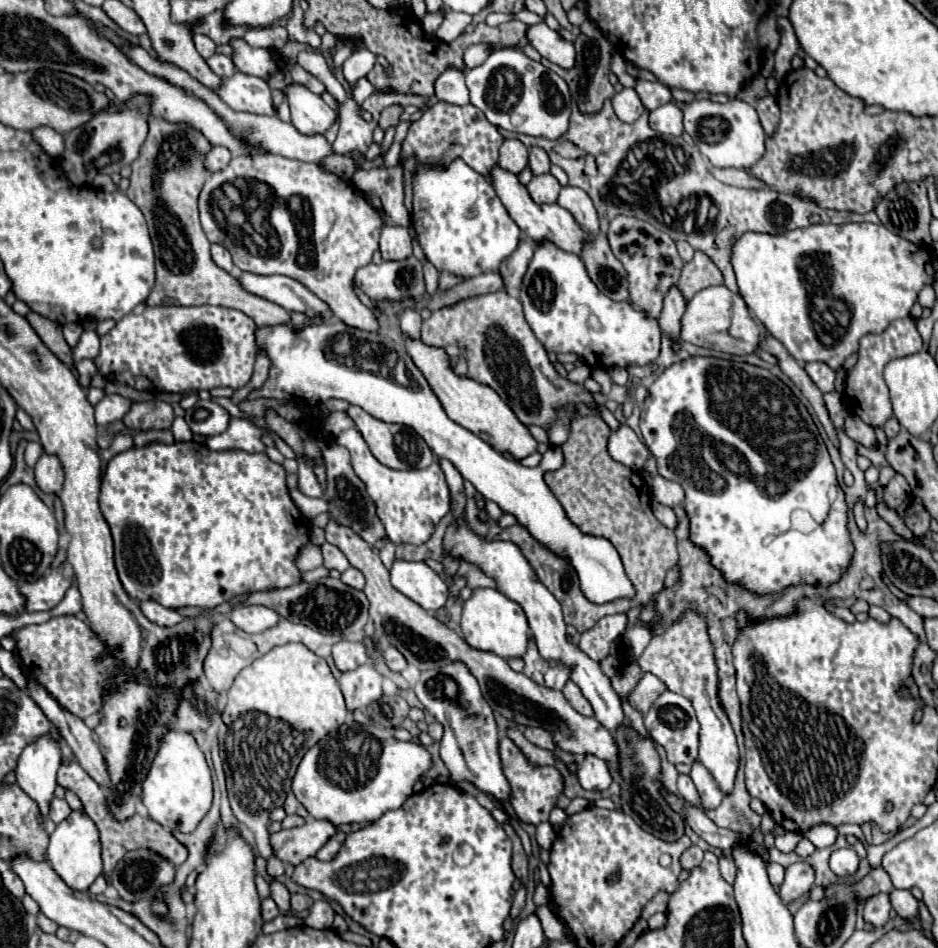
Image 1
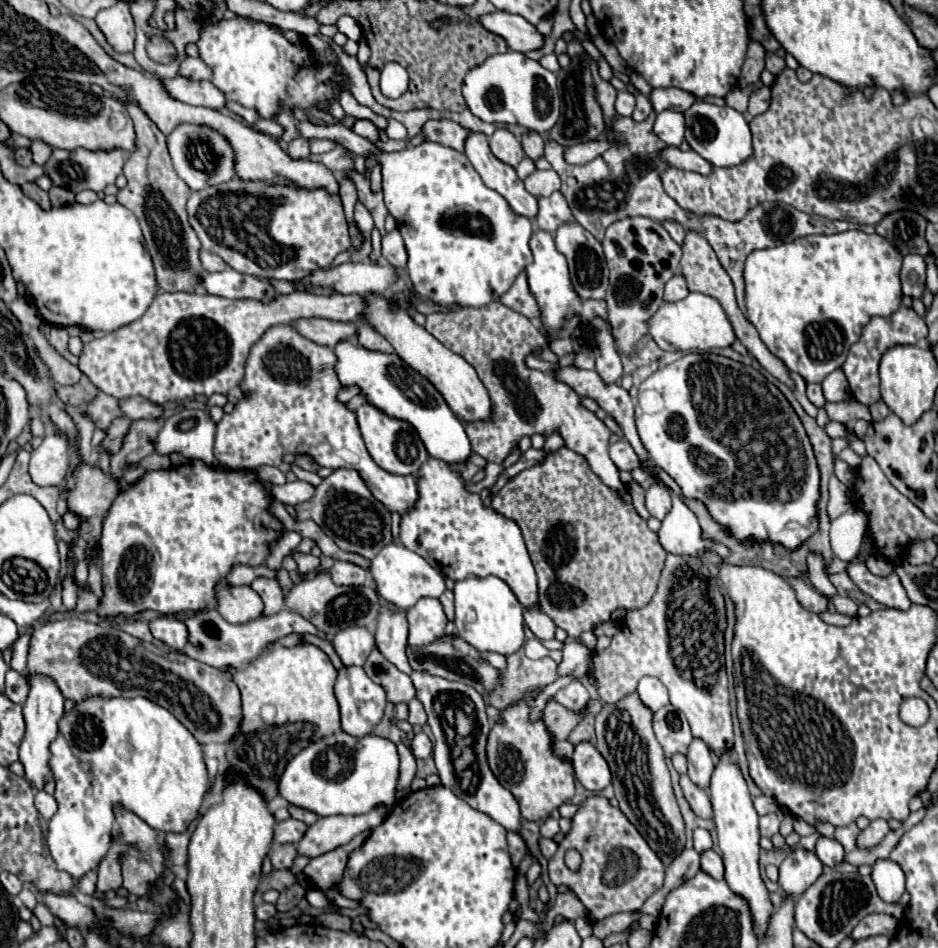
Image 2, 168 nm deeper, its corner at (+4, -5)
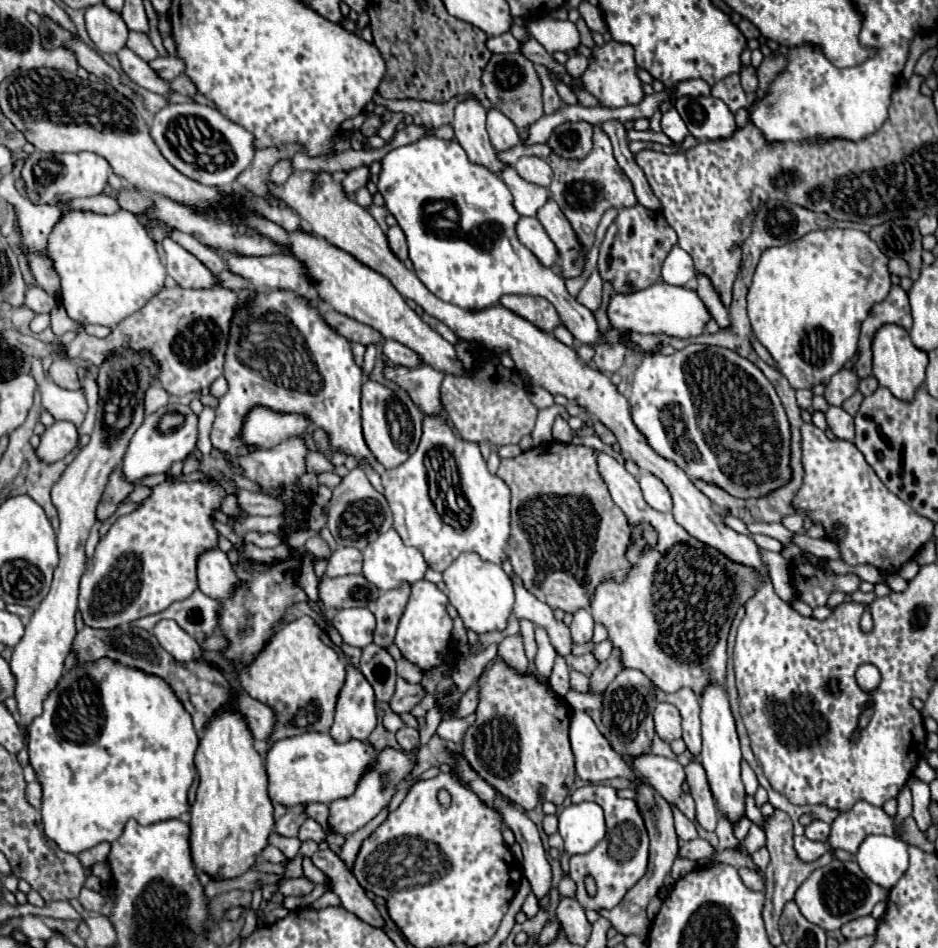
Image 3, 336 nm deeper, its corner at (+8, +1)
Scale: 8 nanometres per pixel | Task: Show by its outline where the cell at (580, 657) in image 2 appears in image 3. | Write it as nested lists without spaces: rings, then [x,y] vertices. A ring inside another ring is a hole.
[[[580,609],[574,613],[574,621],[570,625],[570,637],[574,645],[582,645],[588,643],[592,639],[592,629],[594,629],[594,621],[588,609]]]

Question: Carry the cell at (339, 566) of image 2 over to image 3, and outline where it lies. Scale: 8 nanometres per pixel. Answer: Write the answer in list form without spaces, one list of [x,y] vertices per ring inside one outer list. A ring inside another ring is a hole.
[[[354,547],[336,549],[328,561],[326,575],[338,577],[338,575],[352,575],[352,573],[362,573],[362,553]]]

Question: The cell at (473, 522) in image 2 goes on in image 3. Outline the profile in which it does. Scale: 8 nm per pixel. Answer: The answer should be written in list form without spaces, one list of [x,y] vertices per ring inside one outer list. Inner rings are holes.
[[[424,417],[422,441],[410,459],[394,469],[382,473],[382,485],[386,489],[386,499],[394,515],[394,529],[406,545],[422,551],[426,563],[434,571],[448,569],[460,553],[470,551],[480,555],[480,559],[502,565],[508,561],[506,547],[510,539],[510,489],[502,479],[486,469],[486,461],[480,455],[476,443],[454,437],[452,427],[438,417]]]

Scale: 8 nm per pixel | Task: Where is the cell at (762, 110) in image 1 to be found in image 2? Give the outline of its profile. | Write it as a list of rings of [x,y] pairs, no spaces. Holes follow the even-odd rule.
[[[760,87],[758,91],[752,91],[750,103],[748,103],[748,113],[752,117],[764,113],[764,109],[768,109],[768,97],[770,97],[770,87]]]

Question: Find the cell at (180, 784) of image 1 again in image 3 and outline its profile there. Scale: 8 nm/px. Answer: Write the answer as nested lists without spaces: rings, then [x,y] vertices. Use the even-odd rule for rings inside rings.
[[[100,659],[96,663],[86,663],[86,665],[74,665],[70,673],[64,673],[58,687],[48,695],[48,699],[44,701],[44,711],[40,717],[36,717],[28,729],[28,753],[30,753],[30,765],[36,769],[38,773],[38,781],[42,785],[42,825],[44,825],[44,833],[48,839],[52,839],[62,851],[68,851],[72,855],[80,855],[82,851],[96,847],[102,841],[112,843],[114,839],[120,837],[124,825],[128,819],[136,819],[140,825],[150,825],[150,823],[158,823],[158,821],[168,821],[168,819],[176,819],[182,813],[186,813],[190,809],[188,803],[188,789],[194,781],[196,773],[196,765],[194,765],[194,755],[198,749],[198,735],[192,727],[192,719],[186,713],[186,709],[180,705],[180,701],[176,699],[176,695],[172,693],[172,689],[154,675],[146,675],[138,669],[130,669],[124,667],[120,663],[114,663],[110,659]]]

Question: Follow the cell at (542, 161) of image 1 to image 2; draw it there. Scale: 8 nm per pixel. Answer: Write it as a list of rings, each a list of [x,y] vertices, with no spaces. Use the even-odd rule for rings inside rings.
[[[528,131],[522,135],[522,147],[524,147],[524,153],[534,161],[544,155],[544,139],[536,131]]]

